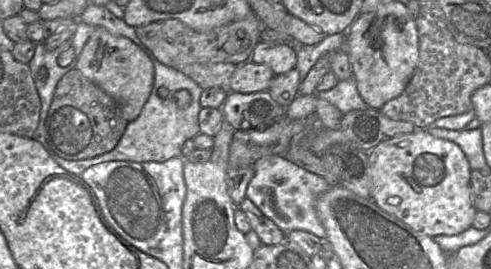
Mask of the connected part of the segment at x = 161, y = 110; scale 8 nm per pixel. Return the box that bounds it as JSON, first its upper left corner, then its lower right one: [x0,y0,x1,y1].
[50,41,203,175]

